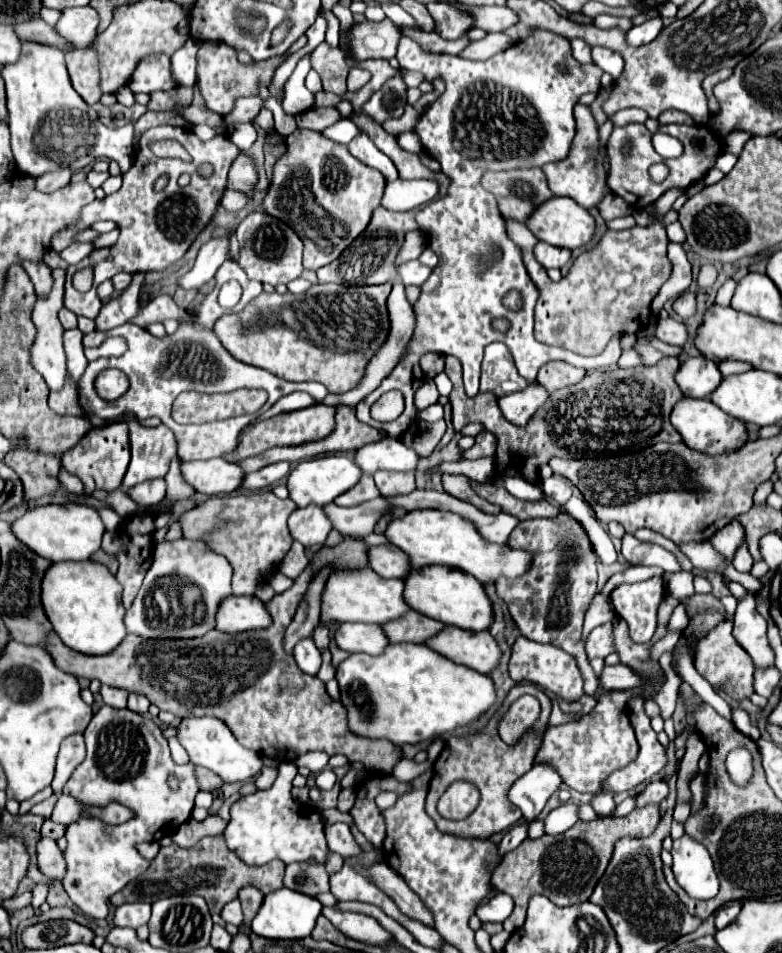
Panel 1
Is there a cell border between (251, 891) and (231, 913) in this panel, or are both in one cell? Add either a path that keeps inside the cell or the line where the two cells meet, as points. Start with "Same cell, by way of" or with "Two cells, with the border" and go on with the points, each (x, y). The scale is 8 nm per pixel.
Two cells, with the border (238, 897), (243, 908), (243, 923)

